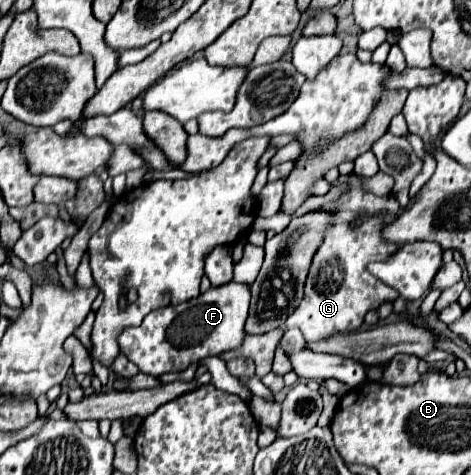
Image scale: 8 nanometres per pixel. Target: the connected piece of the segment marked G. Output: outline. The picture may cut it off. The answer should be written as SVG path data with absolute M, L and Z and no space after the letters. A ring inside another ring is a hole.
M356 174L340 176L330 184L330 188L342 184L346 184L342 196L322 206L324 212L332 212L332 220L326 228L320 248L316 250L316 256L312 258L304 284L304 298L294 314L286 320L286 328L300 328L306 342L322 340L340 332L354 332L364 322L368 310L398 298L398 292L388 284L382 284L376 276L368 274L366 266L376 260L386 260L392 252L396 252L396 248L400 248L400 244L392 244L382 238L382 228L398 218L400 204L392 194L376 196L364 190ZM362 216L366 216L366 220L362 220L358 226L352 226L354 220Z

